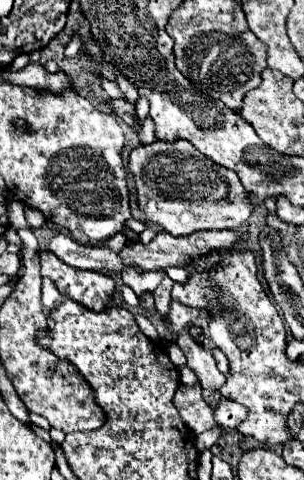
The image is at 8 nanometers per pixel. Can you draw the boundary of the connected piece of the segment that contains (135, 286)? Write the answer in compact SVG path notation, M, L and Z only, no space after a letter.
M125 269L121 271L123 285L131 287L137 295L143 295L145 291L155 291L155 287L163 281L167 273L163 269L159 271L137 271L136 269Z

